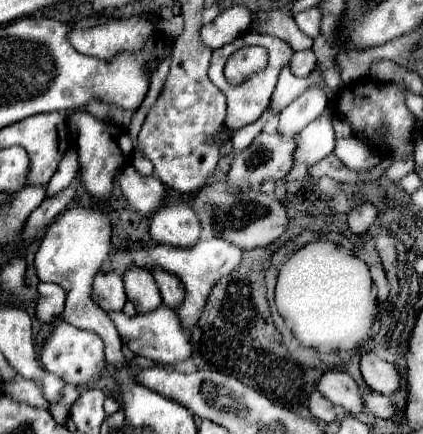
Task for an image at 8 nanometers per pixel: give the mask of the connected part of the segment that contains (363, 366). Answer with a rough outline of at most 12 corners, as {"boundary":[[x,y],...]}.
{"boundary":[[377,355],[359,361],[365,383],[391,395],[399,389],[399,373]]}

